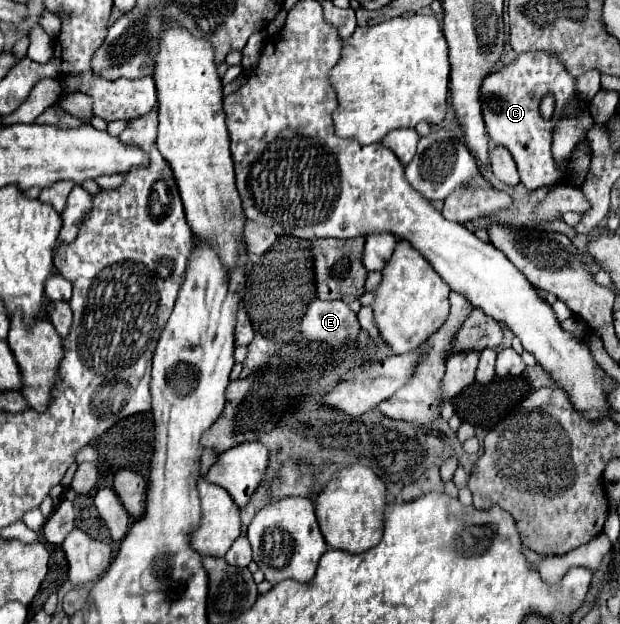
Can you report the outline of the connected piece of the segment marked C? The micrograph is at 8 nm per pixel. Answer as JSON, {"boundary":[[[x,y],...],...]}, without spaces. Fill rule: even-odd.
{"boundary":[[[522,53],[500,69],[486,77],[482,85],[482,115],[494,145],[502,145],[512,153],[516,161],[520,181],[528,189],[552,187],[556,183],[566,183],[572,177],[570,165],[558,167],[552,157],[552,137],[554,129],[564,119],[578,119],[582,115],[582,103],[586,99],[578,93],[576,77],[566,69],[564,61],[556,53]],[[544,97],[554,97],[554,113],[550,119],[540,115],[540,103]]]}

